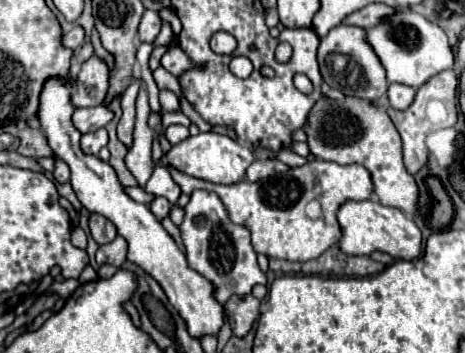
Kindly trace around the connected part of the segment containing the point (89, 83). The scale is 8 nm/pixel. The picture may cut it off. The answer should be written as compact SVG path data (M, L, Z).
M97 55L89 57L81 73L77 75L71 91L71 103L75 107L95 107L101 105L109 87L109 67Z

